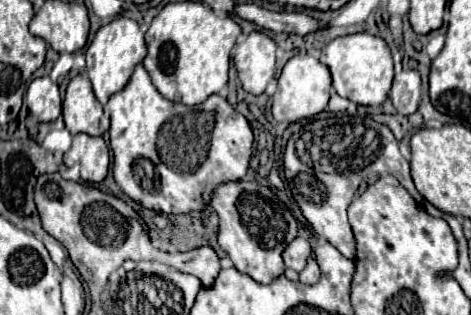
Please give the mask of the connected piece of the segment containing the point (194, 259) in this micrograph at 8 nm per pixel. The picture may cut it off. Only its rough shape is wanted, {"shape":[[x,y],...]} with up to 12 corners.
{"shape":[[214,249],[176,255],[176,269],[212,287],[220,273]]}

